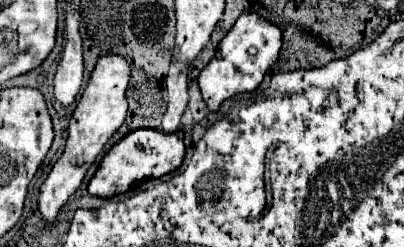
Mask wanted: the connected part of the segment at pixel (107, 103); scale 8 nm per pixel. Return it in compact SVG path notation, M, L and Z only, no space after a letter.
M108 55L108 57L102 57L98 61L98 65L96 65L96 69L94 69L94 73L88 81L88 87L82 93L82 99L78 101L76 111L72 113L64 153L60 155L60 159L52 167L48 179L40 187L38 209L40 209L40 213L42 213L42 217L48 225L58 219L60 209L66 205L68 197L72 193L76 193L76 189L80 187L86 171L90 169L90 165L94 163L94 159L98 157L98 153L102 151L106 141L124 123L126 113L128 113L128 101L126 101L126 95L124 95L124 91L128 87L128 79L130 79L130 67L128 67L124 57Z

